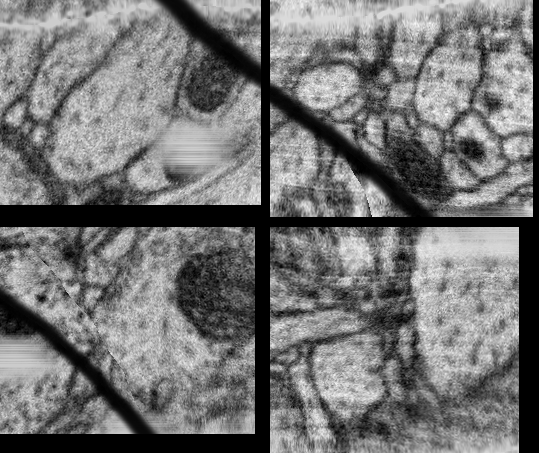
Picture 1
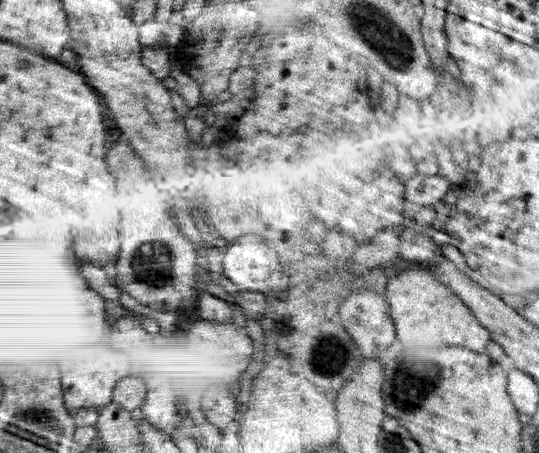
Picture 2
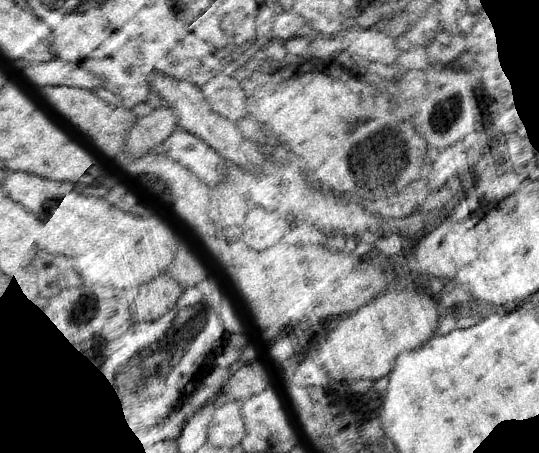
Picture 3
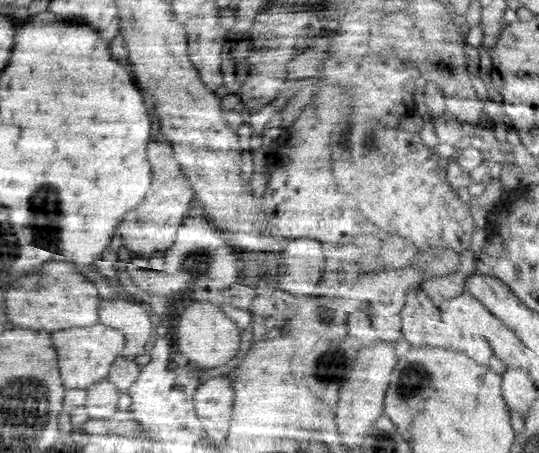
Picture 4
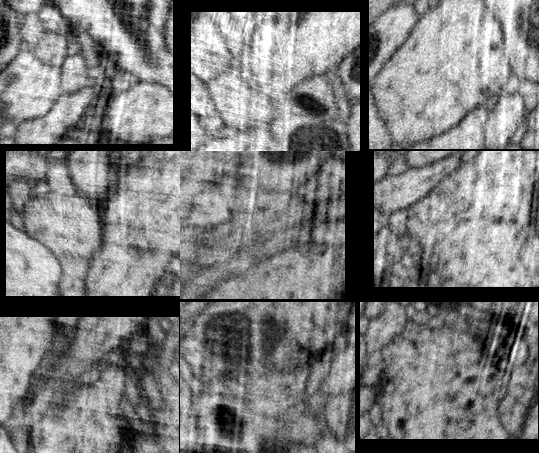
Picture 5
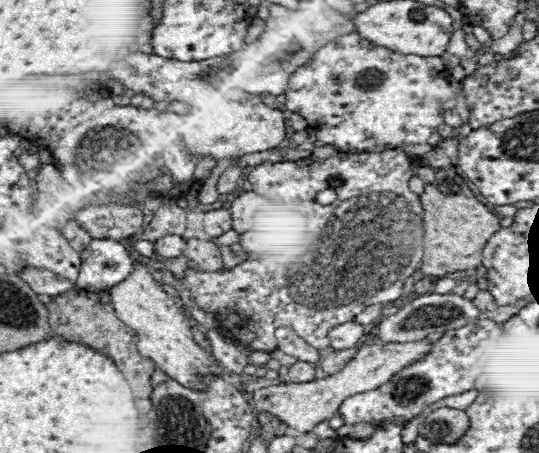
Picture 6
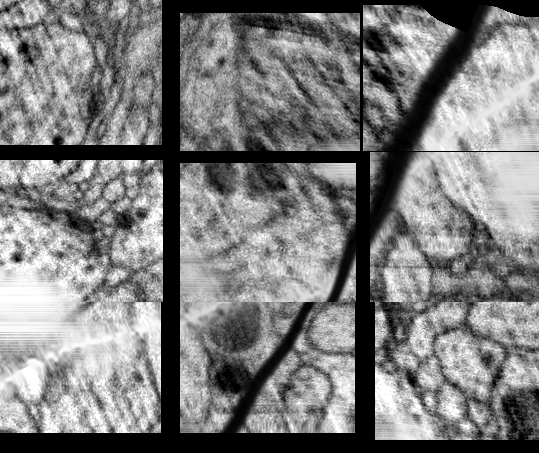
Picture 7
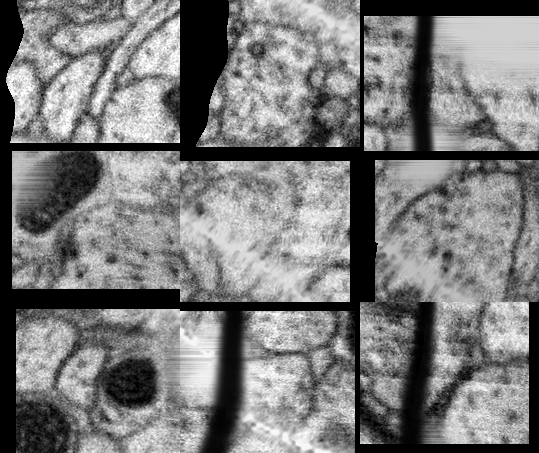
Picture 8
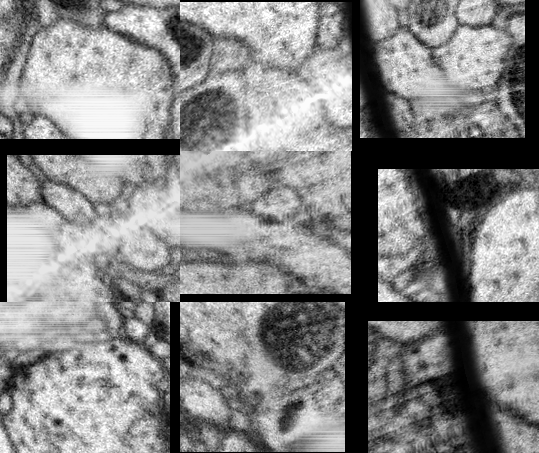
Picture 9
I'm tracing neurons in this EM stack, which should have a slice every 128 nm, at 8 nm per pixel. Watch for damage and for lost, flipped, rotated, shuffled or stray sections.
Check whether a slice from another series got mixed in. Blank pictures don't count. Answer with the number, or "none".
6

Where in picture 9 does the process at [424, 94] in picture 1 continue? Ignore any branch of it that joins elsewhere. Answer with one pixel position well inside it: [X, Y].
[409, 67]

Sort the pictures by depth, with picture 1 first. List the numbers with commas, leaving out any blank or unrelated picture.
1, 9, 3, 5, 7, 4, 2, 8

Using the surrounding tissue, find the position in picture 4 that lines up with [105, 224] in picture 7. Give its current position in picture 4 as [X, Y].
[475, 196]

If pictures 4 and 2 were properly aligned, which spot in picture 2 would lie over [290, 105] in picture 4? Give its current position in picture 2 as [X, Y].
[246, 93]

